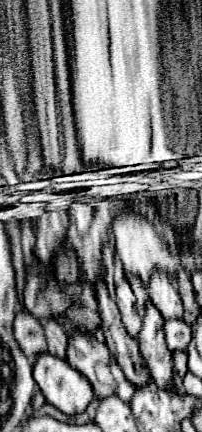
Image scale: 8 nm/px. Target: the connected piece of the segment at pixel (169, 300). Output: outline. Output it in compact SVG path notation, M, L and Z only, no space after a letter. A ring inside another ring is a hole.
M159 269L153 271L147 291L149 291L153 305L161 311L165 319L183 317L183 301L179 297L179 287L165 271L159 271Z

